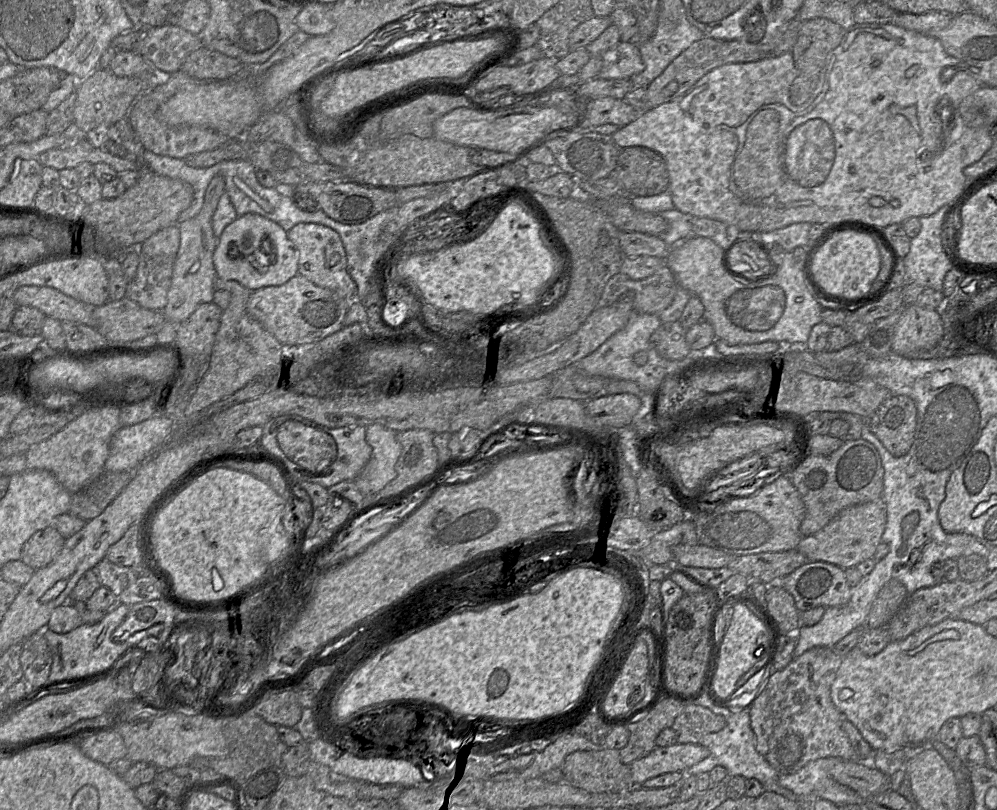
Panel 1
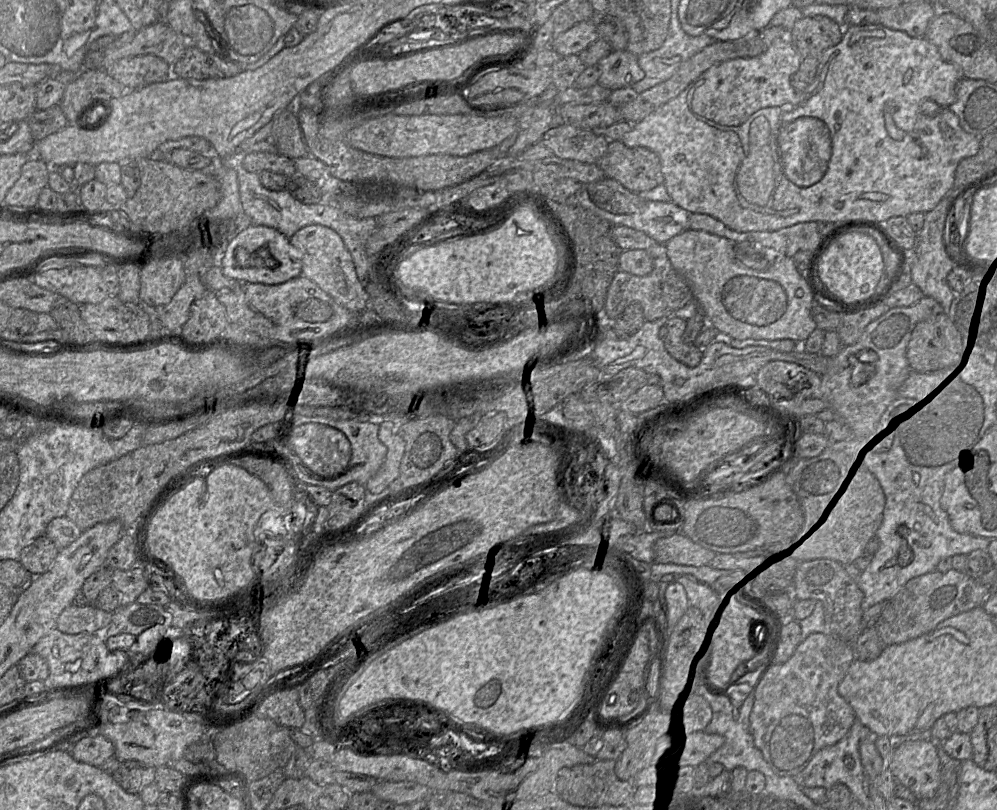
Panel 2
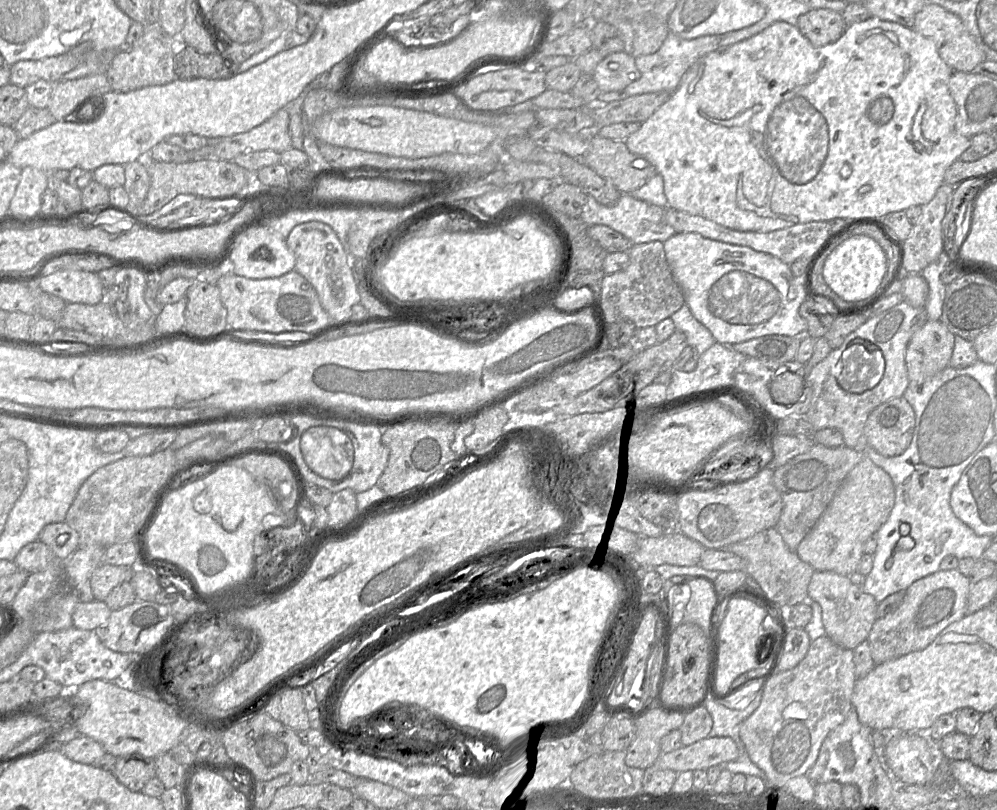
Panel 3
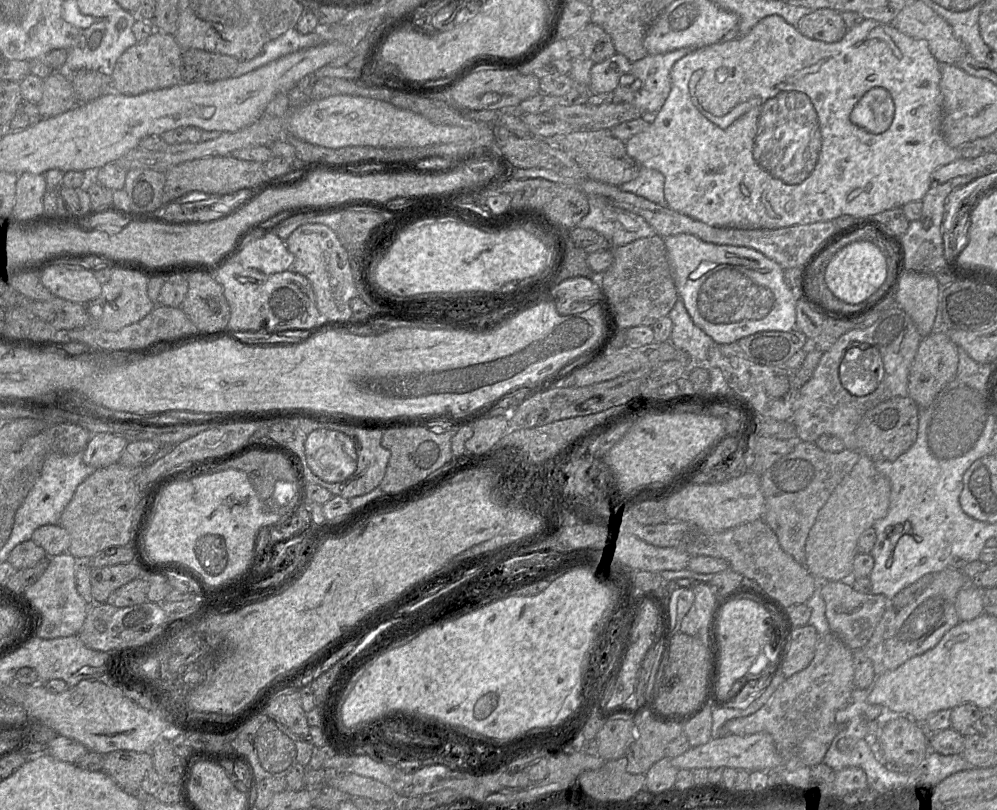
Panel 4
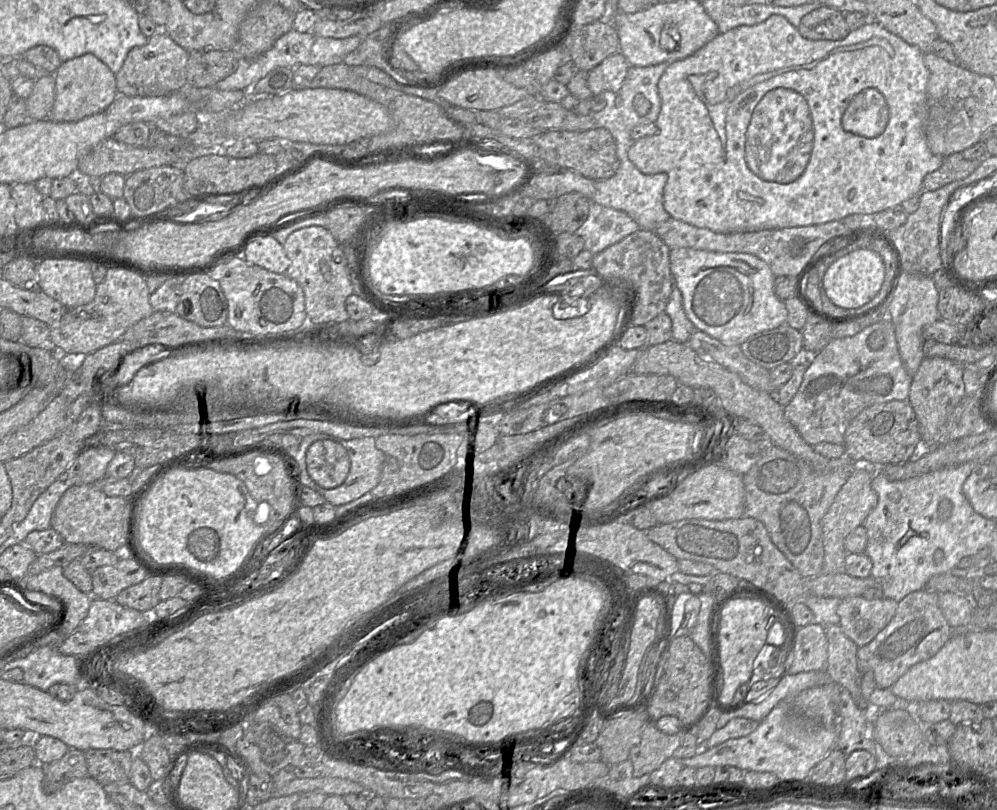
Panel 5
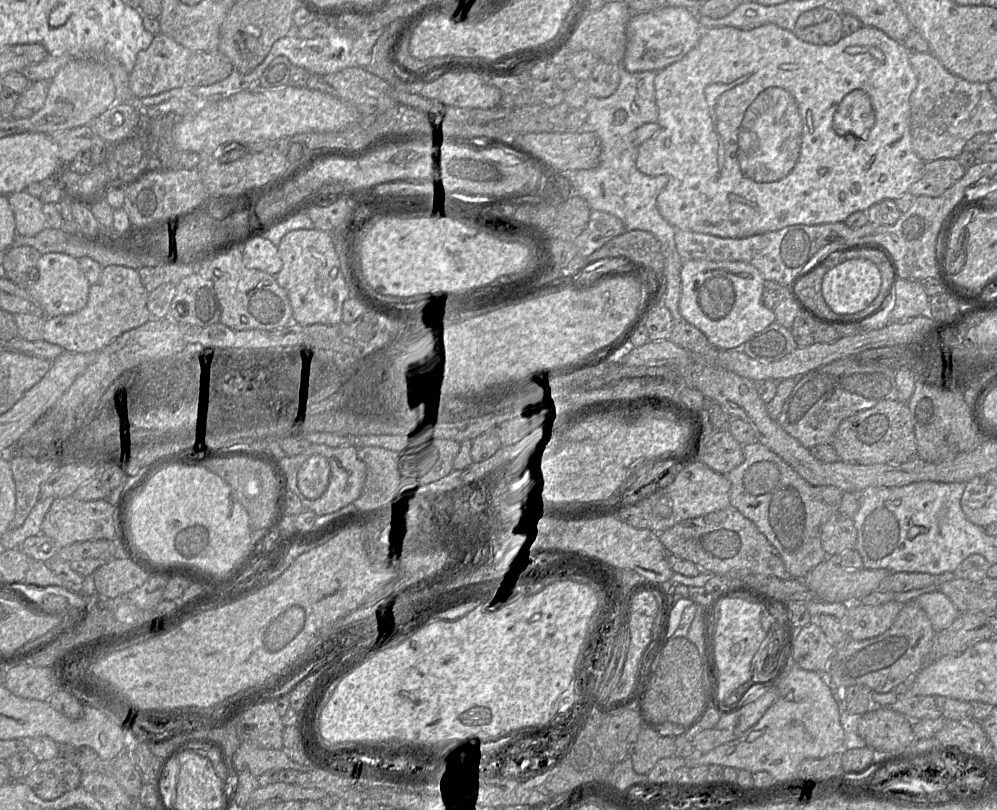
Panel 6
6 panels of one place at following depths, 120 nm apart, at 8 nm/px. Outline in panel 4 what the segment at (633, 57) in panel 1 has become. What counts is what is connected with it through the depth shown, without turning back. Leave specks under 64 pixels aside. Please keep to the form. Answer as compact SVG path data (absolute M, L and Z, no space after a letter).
M620 53L594 63L590 71L591 94L613 92L619 85L620 77L628 75L631 69L632 62Z

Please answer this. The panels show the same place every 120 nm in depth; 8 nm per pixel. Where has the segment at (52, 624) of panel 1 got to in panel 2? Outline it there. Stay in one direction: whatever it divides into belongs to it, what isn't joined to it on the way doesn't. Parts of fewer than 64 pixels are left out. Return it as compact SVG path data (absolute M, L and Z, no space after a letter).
M93 604L79 607L70 605L58 617L56 628L64 634L103 633L112 621L113 612L106 612Z

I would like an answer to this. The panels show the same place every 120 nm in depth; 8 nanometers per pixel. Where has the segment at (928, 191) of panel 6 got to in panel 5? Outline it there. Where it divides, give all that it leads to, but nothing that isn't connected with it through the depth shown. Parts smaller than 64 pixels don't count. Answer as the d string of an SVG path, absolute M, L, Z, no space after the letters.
M961 152L944 157L942 165L924 177L922 191L934 191L954 181L965 179L980 166L981 161L967 160Z

